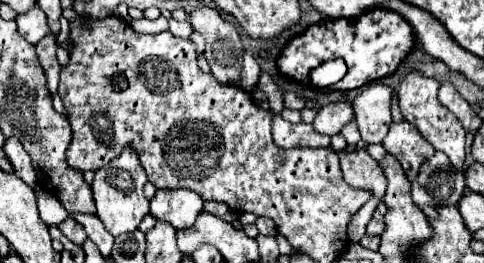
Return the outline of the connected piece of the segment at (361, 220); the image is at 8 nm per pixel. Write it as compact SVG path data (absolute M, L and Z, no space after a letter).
M370 199L370 201L356 213L356 217L352 217L352 223L348 225L350 243L358 243L358 241L362 239L362 235L366 233L366 225L368 225L368 221L372 219L372 213L374 213L374 209L378 207L380 201L382 201L382 199Z

